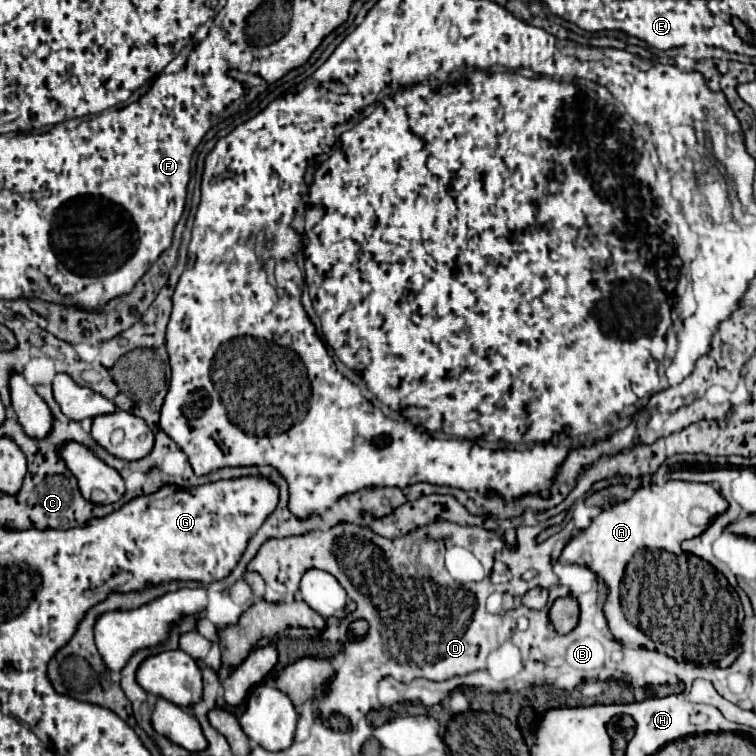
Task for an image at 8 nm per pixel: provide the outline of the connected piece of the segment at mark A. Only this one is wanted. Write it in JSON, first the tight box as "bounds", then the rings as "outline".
{"bounds":[559,481,727,649],"outline":[[[667,481],[665,485],[647,485],[639,487],[629,499],[615,503],[611,509],[603,509],[587,529],[581,529],[577,535],[569,539],[565,549],[561,551],[559,563],[577,563],[589,567],[593,573],[601,577],[607,585],[609,593],[603,603],[603,613],[607,625],[623,645],[653,649],[655,644],[647,635],[643,635],[637,627],[625,621],[621,605],[619,605],[619,583],[625,571],[627,561],[633,553],[648,547],[659,547],[671,551],[675,555],[683,555],[681,541],[697,537],[705,527],[713,521],[715,515],[727,509],[727,501],[721,497],[713,485],[693,483],[693,481]]]}

